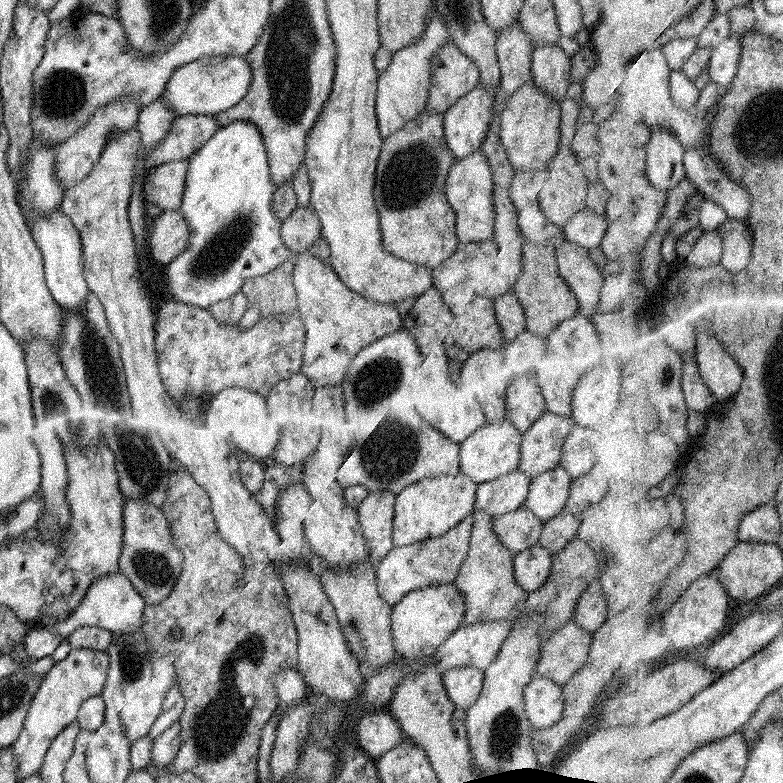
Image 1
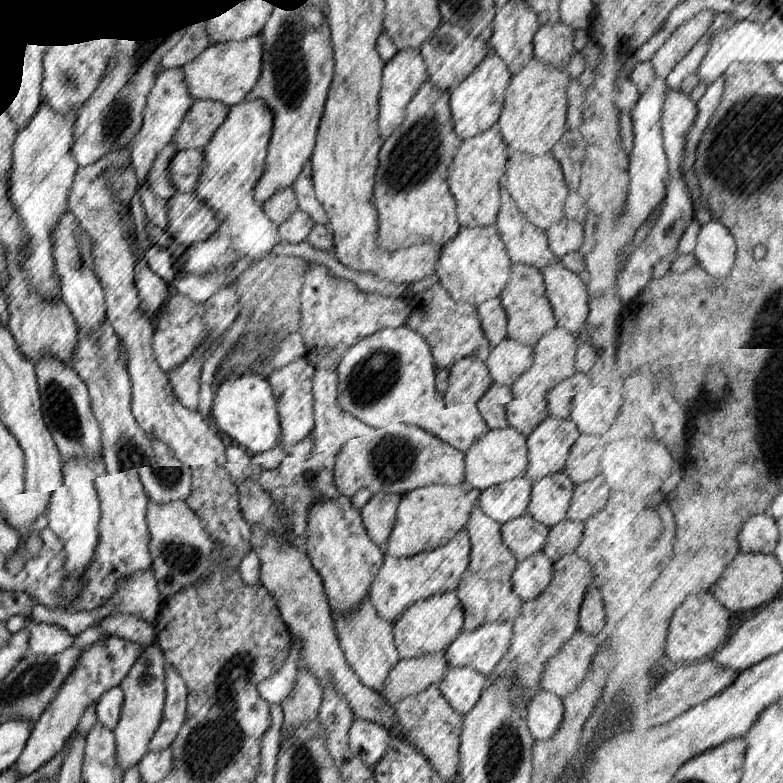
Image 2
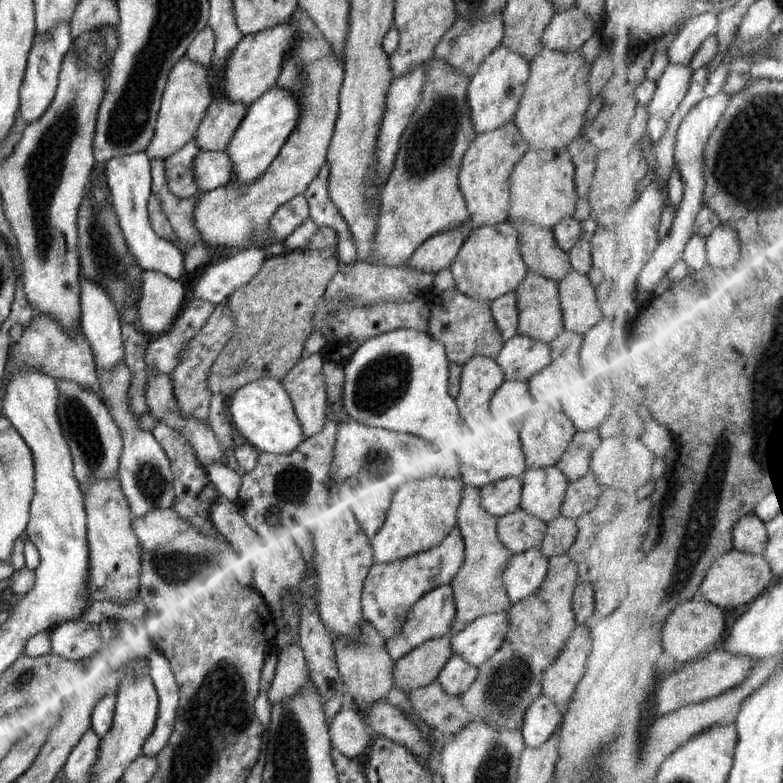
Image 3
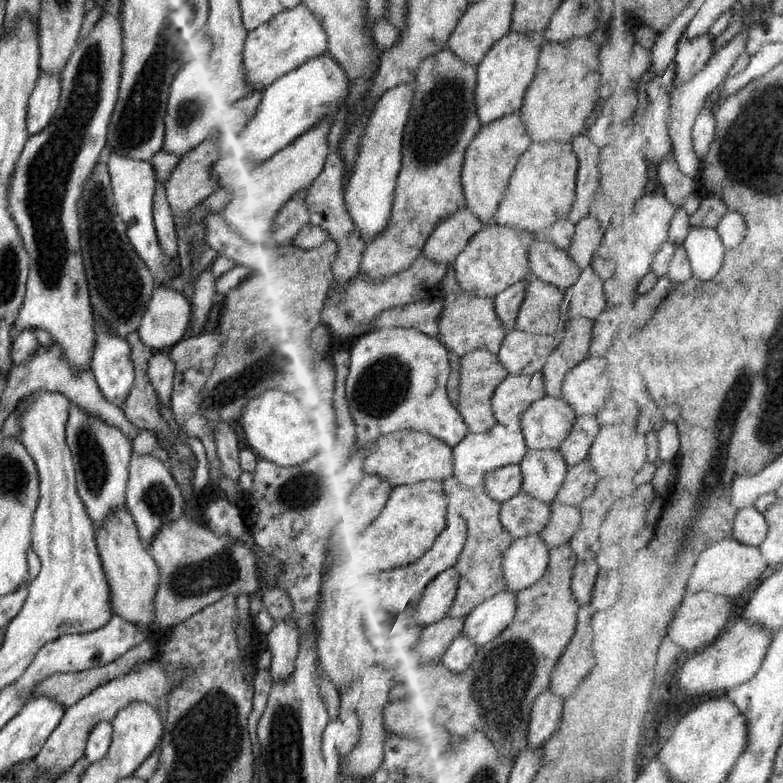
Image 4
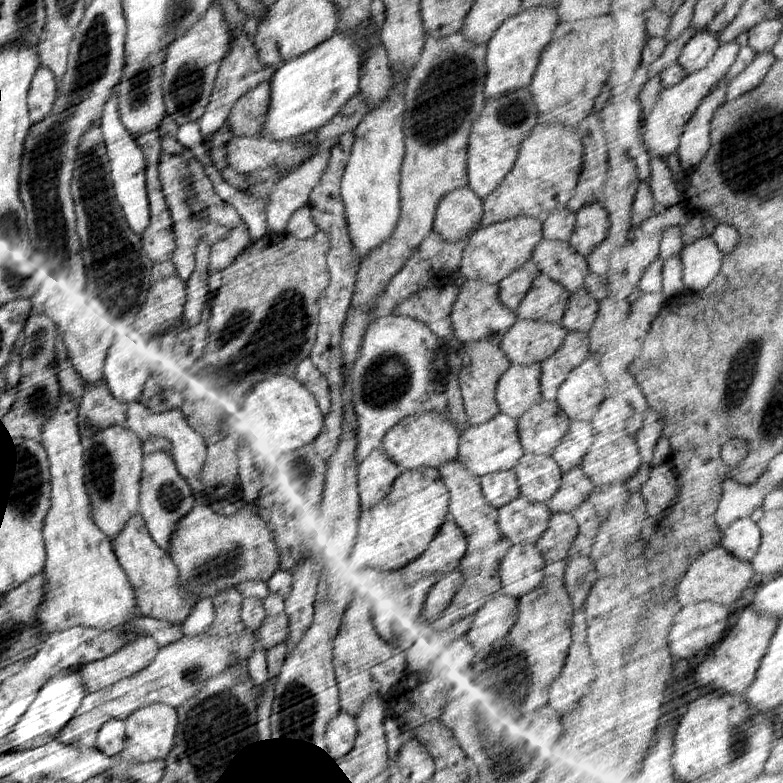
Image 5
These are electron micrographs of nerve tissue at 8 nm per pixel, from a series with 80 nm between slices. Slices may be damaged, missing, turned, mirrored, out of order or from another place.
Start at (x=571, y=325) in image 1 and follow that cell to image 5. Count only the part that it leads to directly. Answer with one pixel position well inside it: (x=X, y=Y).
(x=575, y=349)

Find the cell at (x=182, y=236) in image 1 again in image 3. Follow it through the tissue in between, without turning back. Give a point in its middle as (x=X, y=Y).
(x=227, y=216)

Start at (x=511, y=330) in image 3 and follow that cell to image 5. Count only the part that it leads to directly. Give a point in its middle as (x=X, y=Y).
(x=512, y=290)

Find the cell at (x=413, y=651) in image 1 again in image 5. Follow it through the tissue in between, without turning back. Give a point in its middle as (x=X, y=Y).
(x=441, y=596)

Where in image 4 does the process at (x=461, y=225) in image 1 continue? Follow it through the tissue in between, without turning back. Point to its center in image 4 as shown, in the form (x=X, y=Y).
(x=491, y=157)

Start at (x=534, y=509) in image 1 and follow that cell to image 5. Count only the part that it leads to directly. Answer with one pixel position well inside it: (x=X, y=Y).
(x=538, y=477)

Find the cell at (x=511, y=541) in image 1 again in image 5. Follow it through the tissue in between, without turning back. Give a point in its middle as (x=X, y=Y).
(x=521, y=523)

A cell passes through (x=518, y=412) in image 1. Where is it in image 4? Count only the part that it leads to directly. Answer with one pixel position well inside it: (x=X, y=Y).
(x=513, y=400)

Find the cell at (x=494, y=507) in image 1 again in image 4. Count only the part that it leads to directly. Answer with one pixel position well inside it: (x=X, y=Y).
(x=503, y=484)

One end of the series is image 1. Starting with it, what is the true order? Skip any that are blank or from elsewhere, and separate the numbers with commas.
1, 2, 3, 4, 5

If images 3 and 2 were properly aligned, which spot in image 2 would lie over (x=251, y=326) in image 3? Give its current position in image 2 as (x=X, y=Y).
(x=241, y=325)

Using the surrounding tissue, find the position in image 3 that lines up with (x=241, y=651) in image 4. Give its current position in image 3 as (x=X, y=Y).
(x=248, y=634)

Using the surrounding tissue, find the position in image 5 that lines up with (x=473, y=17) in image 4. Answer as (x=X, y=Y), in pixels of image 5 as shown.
(x=473, y=9)

